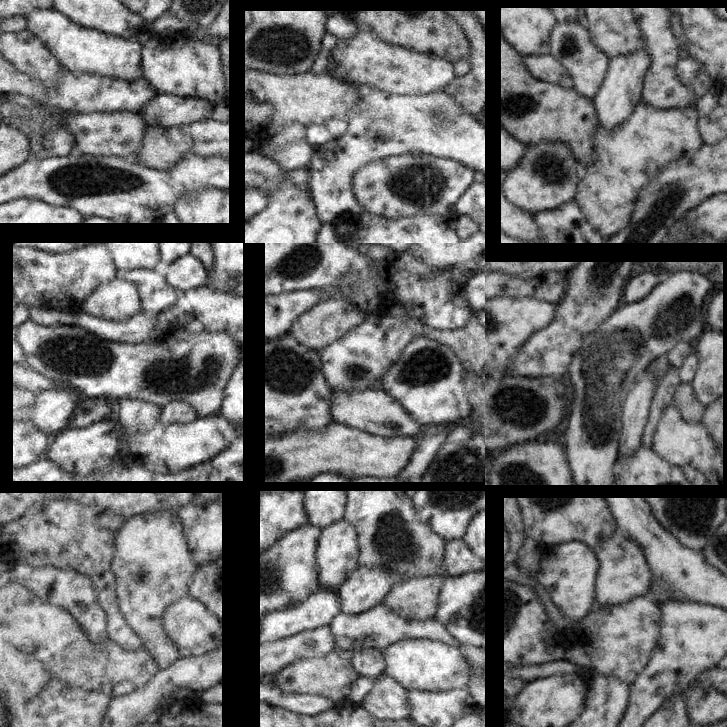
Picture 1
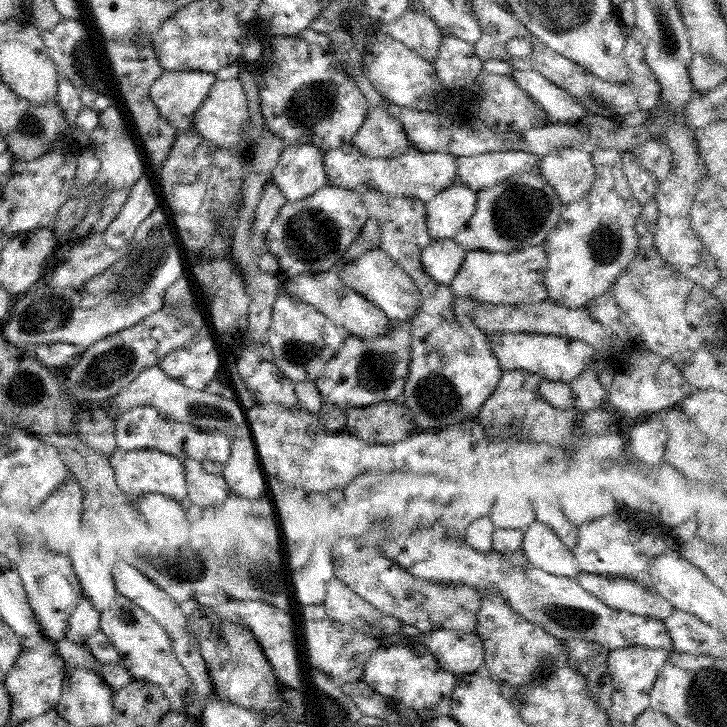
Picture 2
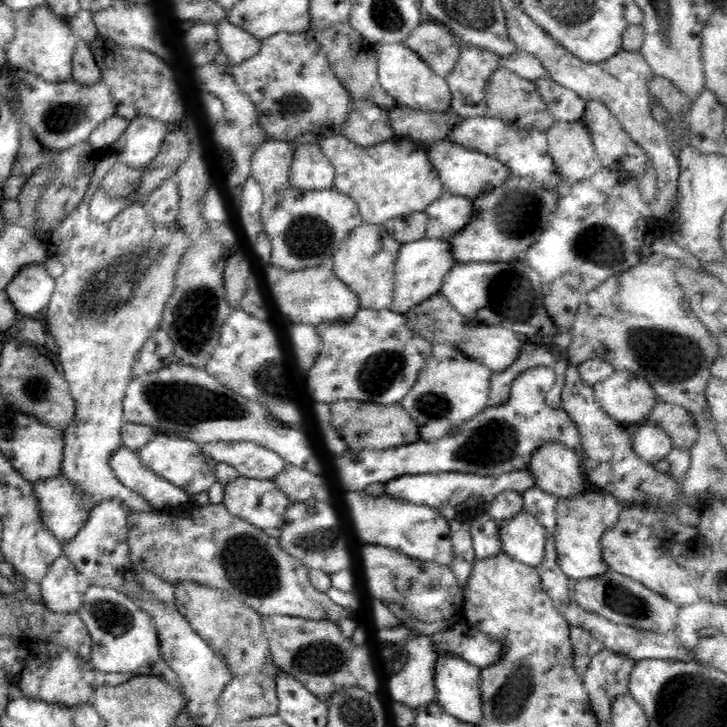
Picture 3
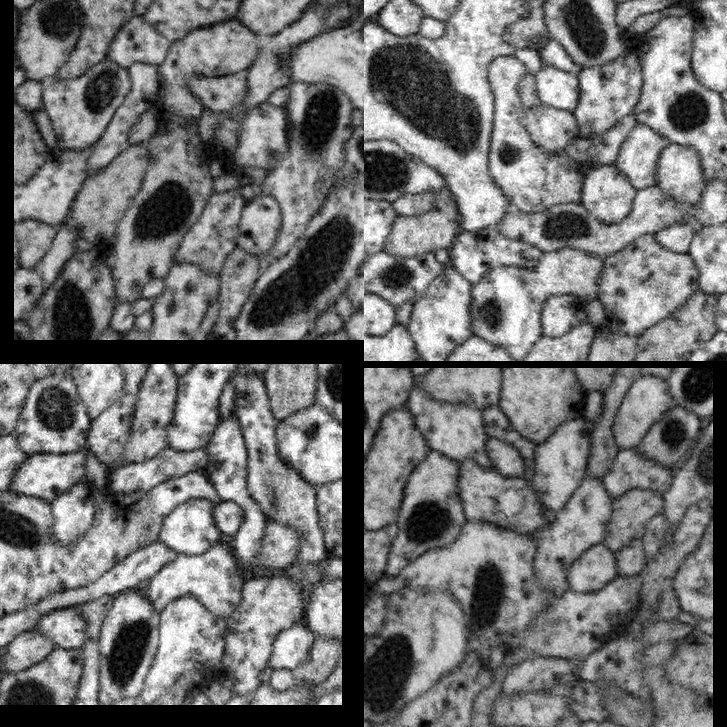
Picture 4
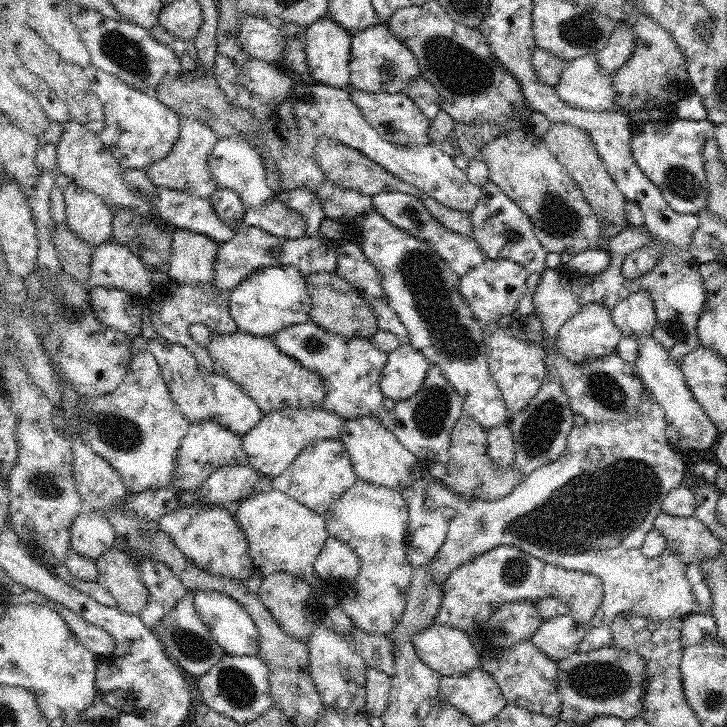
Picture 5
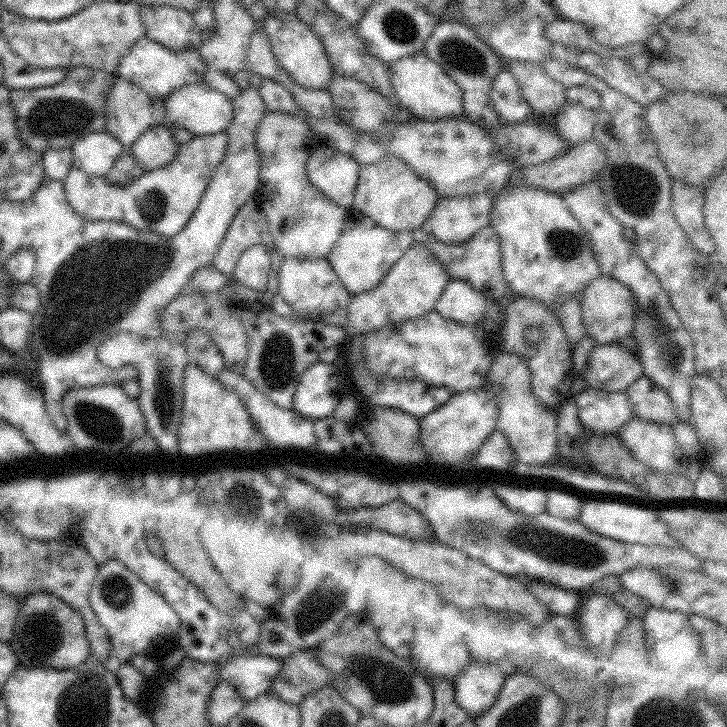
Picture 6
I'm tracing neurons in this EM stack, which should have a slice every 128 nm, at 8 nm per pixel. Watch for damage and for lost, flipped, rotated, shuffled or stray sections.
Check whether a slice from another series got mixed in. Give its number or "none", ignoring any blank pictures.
none

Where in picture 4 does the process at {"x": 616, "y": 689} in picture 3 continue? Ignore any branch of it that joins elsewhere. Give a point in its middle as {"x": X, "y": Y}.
{"x": 65, "y": 628}

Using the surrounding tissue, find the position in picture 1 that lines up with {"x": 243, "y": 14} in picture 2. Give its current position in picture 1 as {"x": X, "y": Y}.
{"x": 599, "y": 672}

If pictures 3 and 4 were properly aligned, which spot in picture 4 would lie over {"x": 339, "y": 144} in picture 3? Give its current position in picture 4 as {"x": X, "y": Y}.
{"x": 587, "y": 337}

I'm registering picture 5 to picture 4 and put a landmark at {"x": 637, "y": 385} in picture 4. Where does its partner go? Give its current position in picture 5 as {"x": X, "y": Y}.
{"x": 255, "y": 630}

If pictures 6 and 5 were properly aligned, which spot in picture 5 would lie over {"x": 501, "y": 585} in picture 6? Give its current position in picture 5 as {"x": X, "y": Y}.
{"x": 277, "y": 94}

